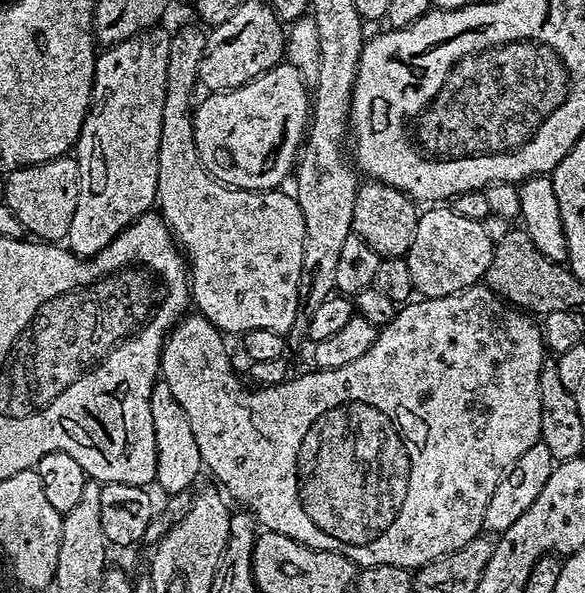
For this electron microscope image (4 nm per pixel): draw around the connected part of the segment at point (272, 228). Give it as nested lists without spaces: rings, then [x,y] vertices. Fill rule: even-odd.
[[[184,26],[170,37],[168,70],[166,71],[166,90],[164,100],[164,115],[161,118],[160,146],[158,147],[158,195],[156,197],[156,208],[167,228],[172,230],[172,235],[185,259],[188,261],[188,275],[190,277],[190,294],[192,304],[201,315],[208,318],[208,322],[223,334],[235,332],[241,334],[248,330],[276,330],[286,334],[296,322],[299,301],[299,284],[301,282],[302,263],[304,262],[304,238],[305,238],[305,216],[301,213],[300,206],[295,197],[286,190],[271,190],[269,192],[246,192],[243,188],[232,188],[225,184],[218,183],[213,176],[207,172],[200,162],[198,151],[194,145],[194,123],[192,117],[192,103],[190,101],[191,91],[198,79],[198,66],[203,51],[206,48],[207,33],[196,26]]]

